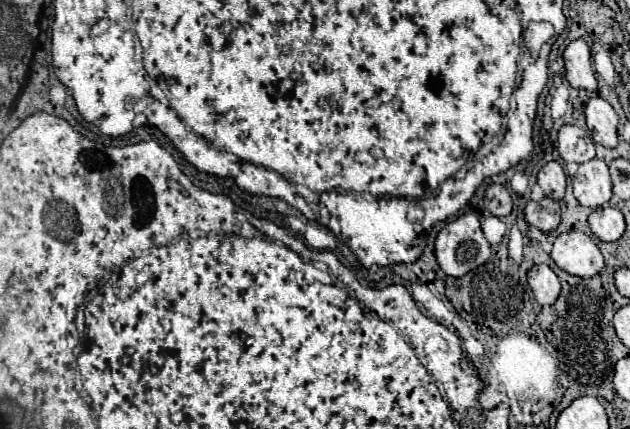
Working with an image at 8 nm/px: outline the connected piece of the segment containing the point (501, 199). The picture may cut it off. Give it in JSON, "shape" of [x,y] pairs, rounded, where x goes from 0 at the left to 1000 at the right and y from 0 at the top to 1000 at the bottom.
{"shape":[[[775,431],[771,445],[768,445],[768,483],[787,501],[787,506],[803,506],[810,501],[813,492],[813,464],[810,464],[810,450],[803,436],[797,431]]]}

